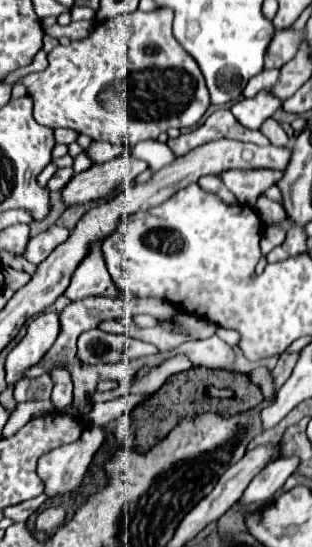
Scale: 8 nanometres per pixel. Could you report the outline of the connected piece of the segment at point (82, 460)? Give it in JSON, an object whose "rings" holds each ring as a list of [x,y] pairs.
{"rings":[[[131,412],[123,414],[121,418],[105,424],[105,426],[89,426],[89,428],[85,428],[85,432],[81,434],[81,438],[77,442],[67,444],[67,446],[59,446],[59,448],[43,454],[37,462],[37,474],[45,482],[45,494],[49,498],[53,498],[53,496],[63,496],[63,494],[75,490],[81,484],[81,480],[89,468],[89,462],[91,462],[93,454],[99,450],[99,446],[103,444],[107,432],[115,432],[119,426],[125,428],[125,426],[129,426],[129,422],[131,422]]]}

